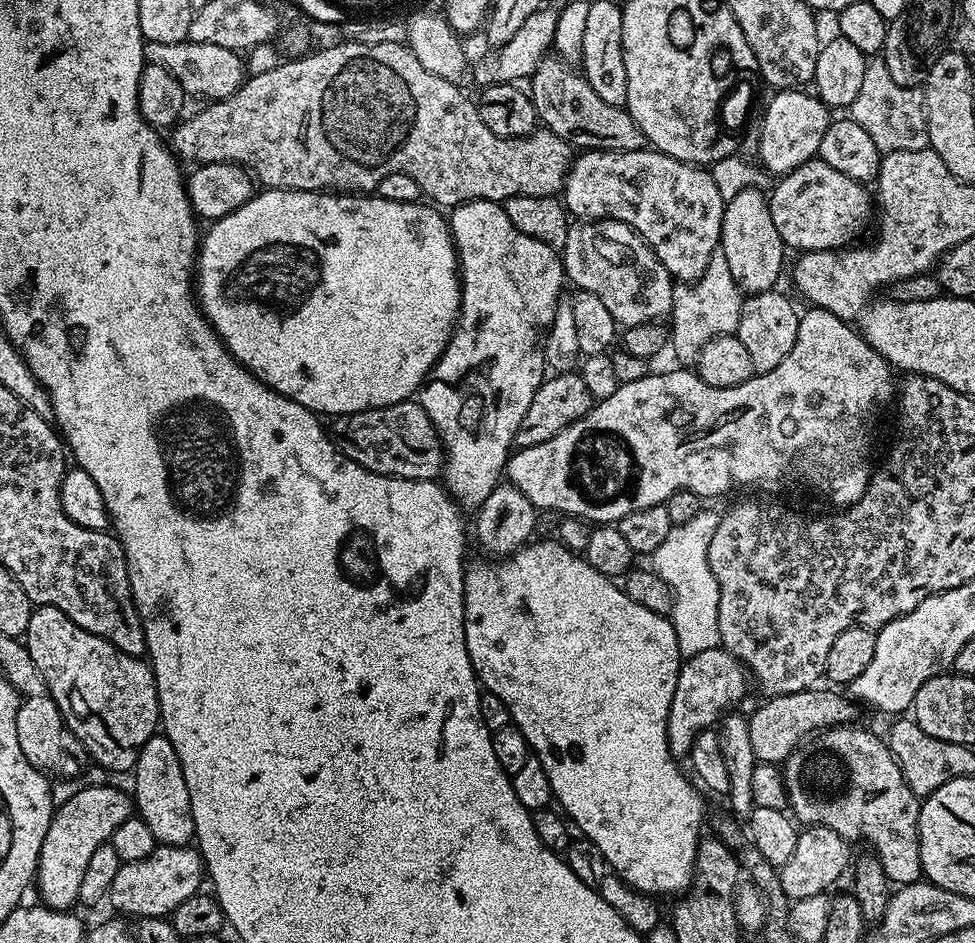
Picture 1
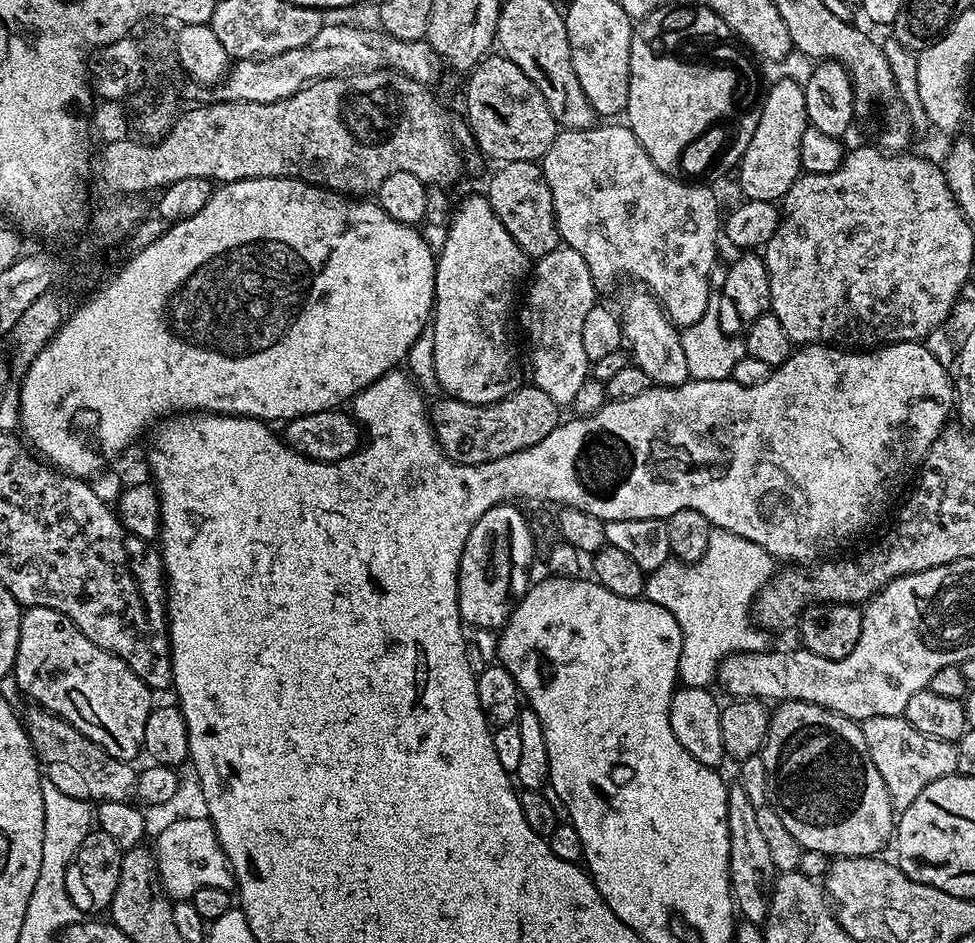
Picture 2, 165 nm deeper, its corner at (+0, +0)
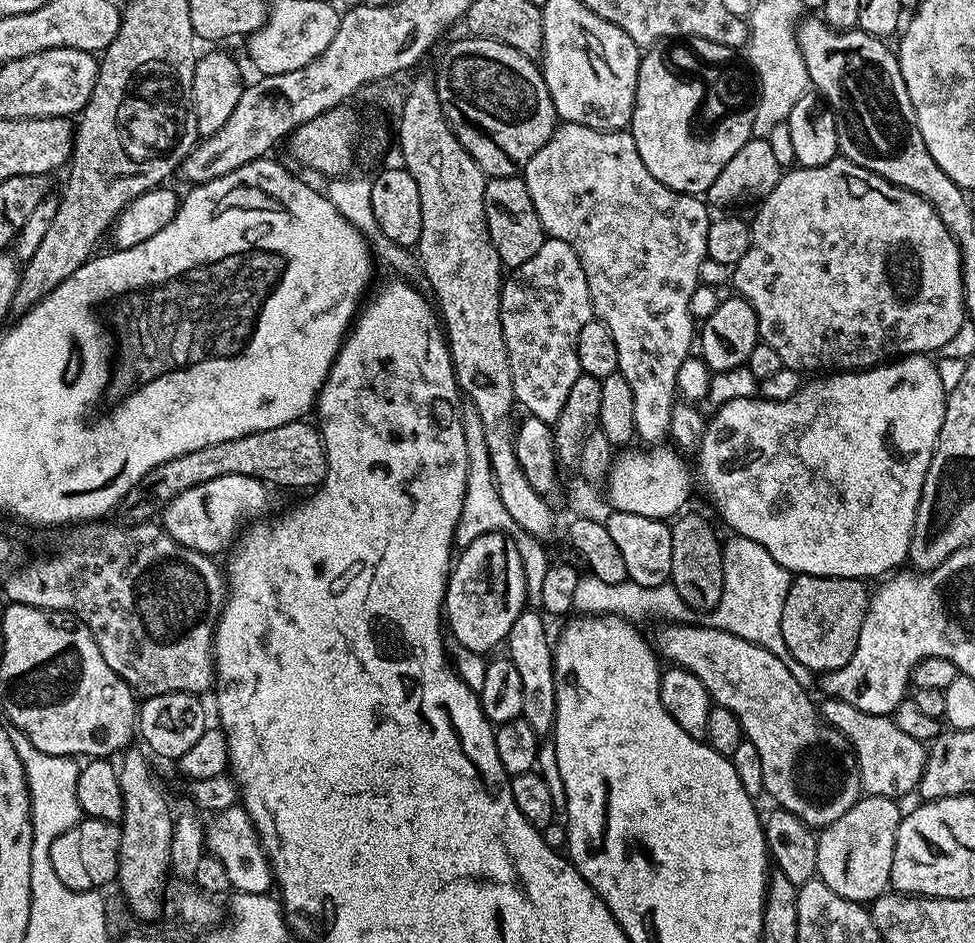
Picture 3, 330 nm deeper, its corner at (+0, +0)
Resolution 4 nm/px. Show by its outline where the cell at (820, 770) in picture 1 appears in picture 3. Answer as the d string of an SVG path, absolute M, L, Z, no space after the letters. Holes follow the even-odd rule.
M668 622L656 632L656 640L654 636L654 647L665 661L671 662L673 665L690 670L690 674L694 674L694 678L698 678L698 682L702 682L702 686L706 686L708 697L712 699L713 705L718 708L730 710L730 714L734 714L734 718L740 723L740 730L743 739L754 742L754 747L758 749L758 755L762 757L762 782L764 783L764 791L770 797L776 799L775 803L779 807L785 808L790 814L794 814L798 818L802 818L802 822L806 822L813 830L821 830L828 824L834 823L838 818L842 818L844 814L855 806L862 797L862 789L860 786L860 771L858 770L858 762L856 761L856 753L852 751L852 745L848 742L848 737L843 736L837 728L826 723L823 715L812 705L812 700L808 697L806 689L800 685L800 680L791 671L793 670L789 664L782 662L774 654L770 654L770 650L766 650L762 646L758 646L754 642L750 642L746 638L738 638L729 632L723 632L711 626L699 628L693 622Z

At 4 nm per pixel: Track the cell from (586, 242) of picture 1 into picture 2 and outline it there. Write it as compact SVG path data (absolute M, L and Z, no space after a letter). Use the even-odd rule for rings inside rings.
M647 290L632 292L624 300L624 312L619 313L620 328L624 332L624 344L630 360L640 368L653 385L661 388L682 386L690 378L686 370L686 353L680 341L681 329L668 319L664 308Z

